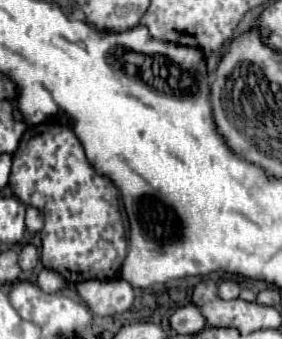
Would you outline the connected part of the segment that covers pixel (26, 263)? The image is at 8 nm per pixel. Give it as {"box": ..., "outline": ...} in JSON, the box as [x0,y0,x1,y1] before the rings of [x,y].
{"box":[19,244,39,270],"outline":[[[27,244],[19,254],[19,266],[23,270],[33,270],[39,264],[39,250],[33,244]]]}

